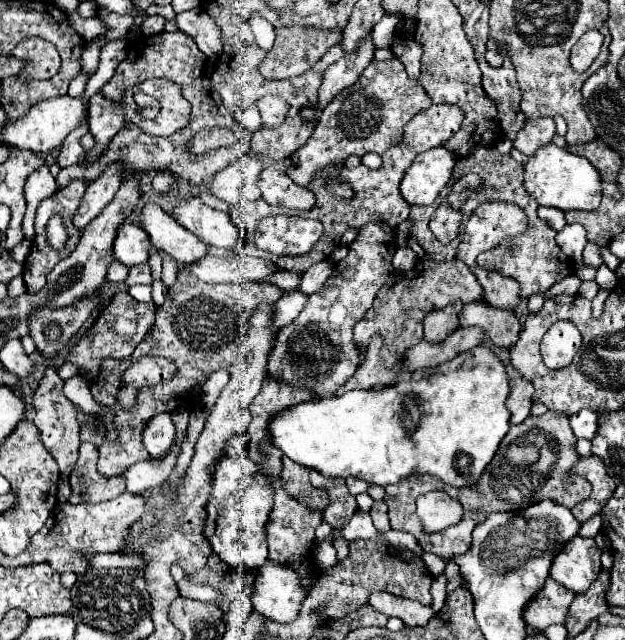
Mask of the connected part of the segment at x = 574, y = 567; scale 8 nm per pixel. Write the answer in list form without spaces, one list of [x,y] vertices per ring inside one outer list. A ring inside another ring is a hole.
[[[576,535],[552,561],[550,577],[574,593],[588,591],[592,581],[596,581],[596,575],[602,571],[600,557],[602,549],[596,547],[594,539]]]

